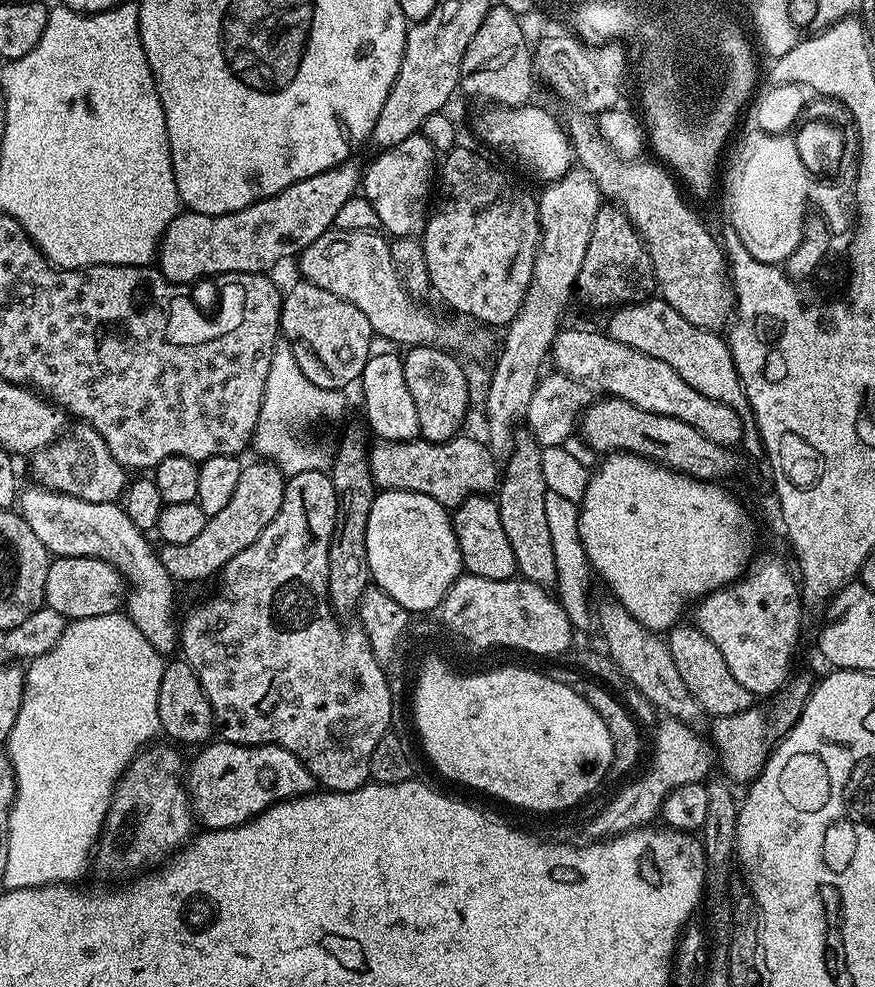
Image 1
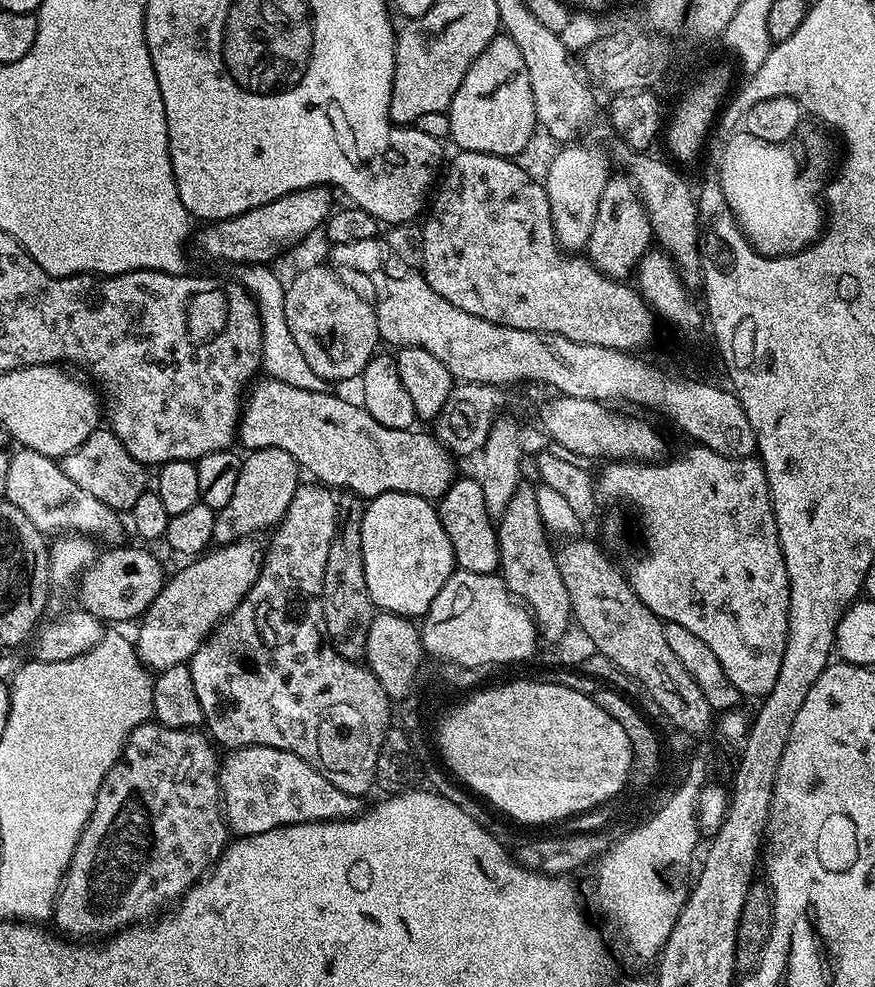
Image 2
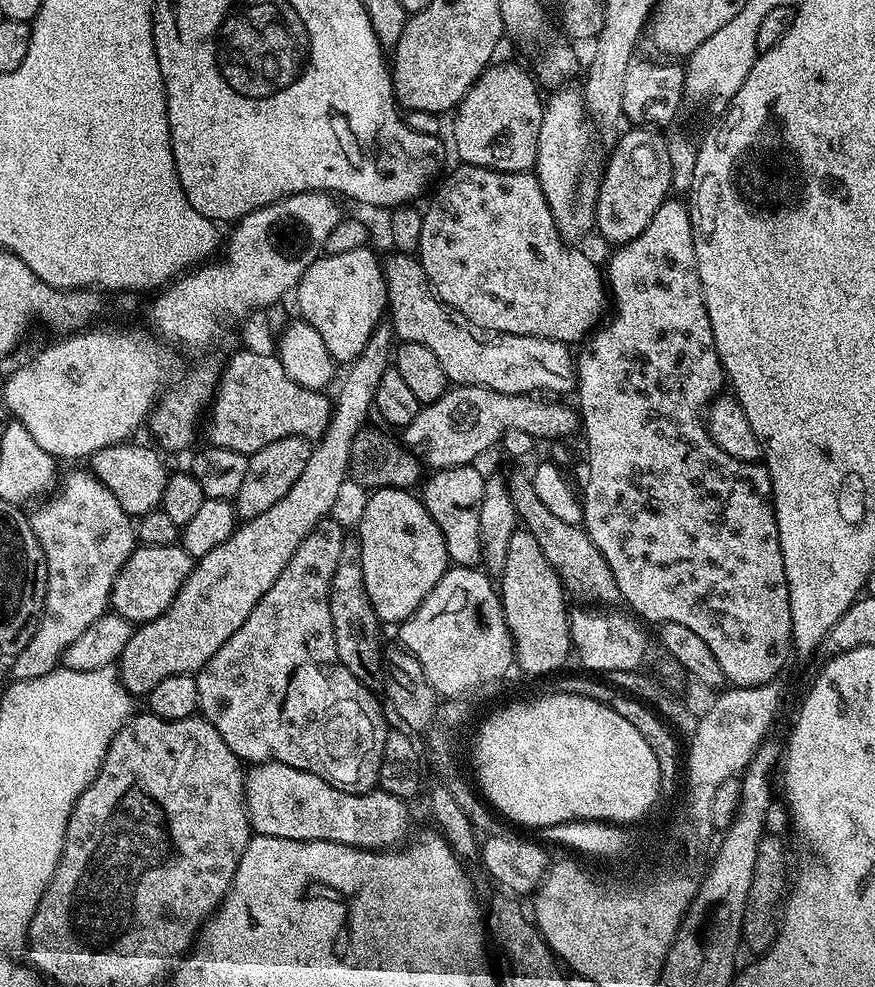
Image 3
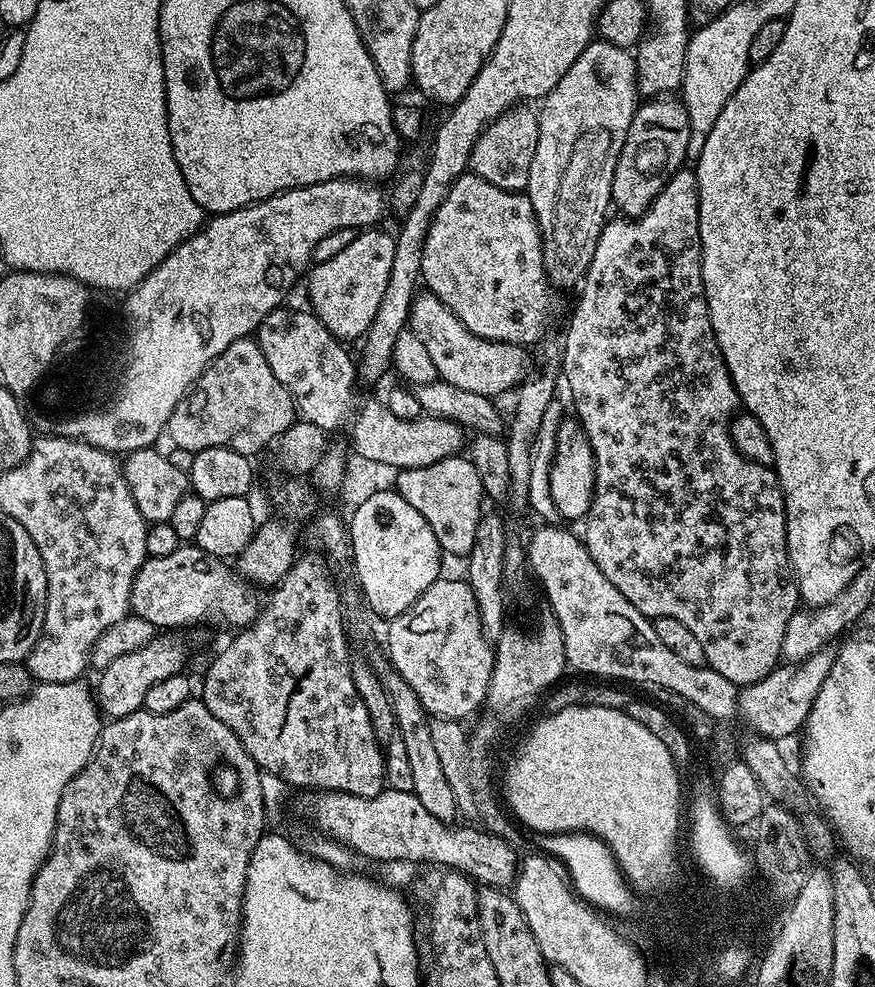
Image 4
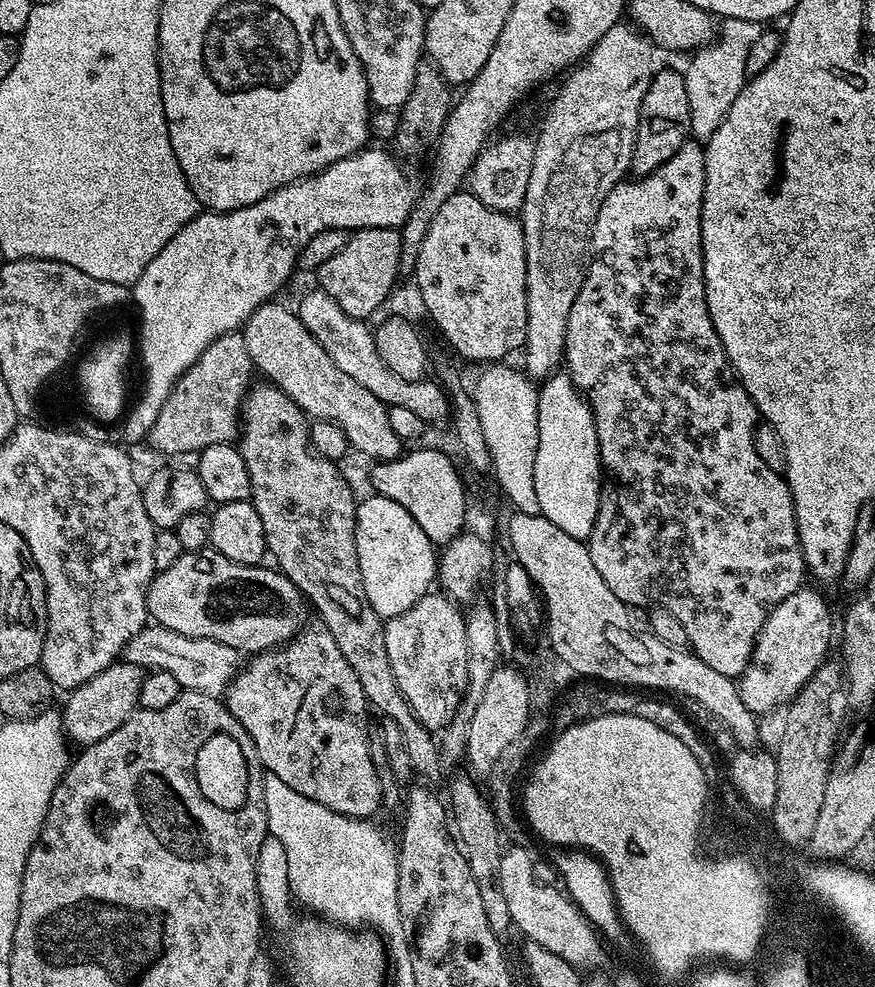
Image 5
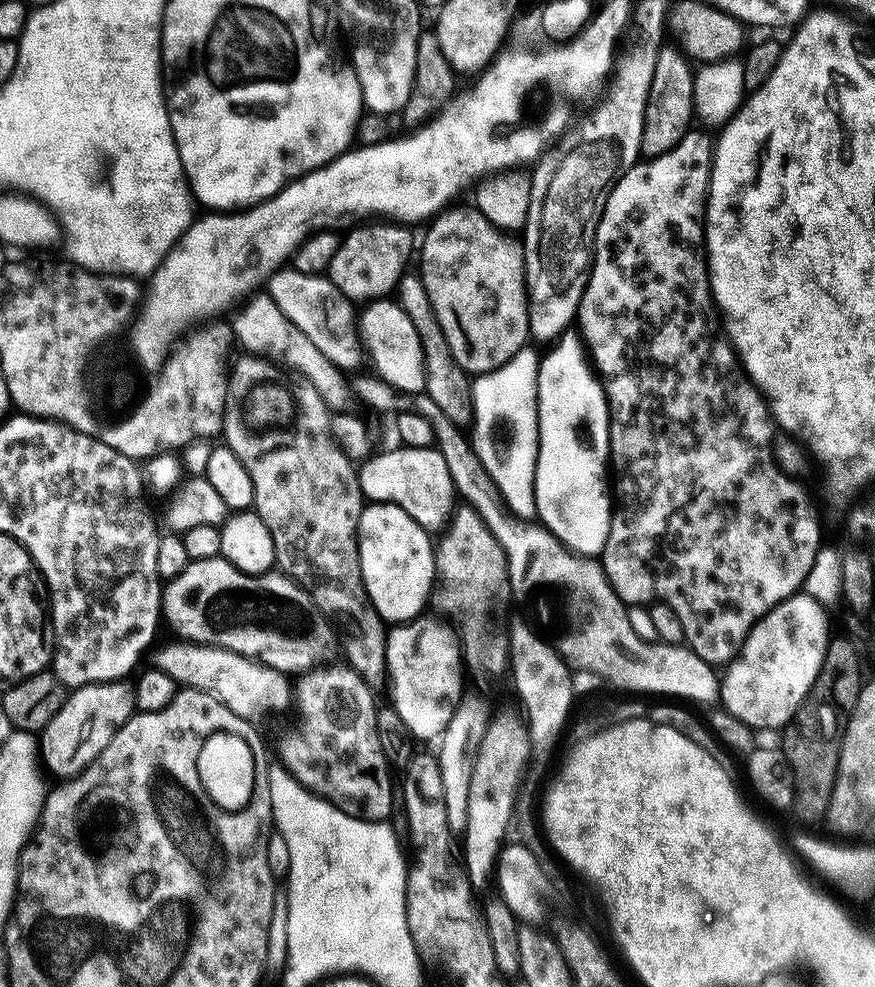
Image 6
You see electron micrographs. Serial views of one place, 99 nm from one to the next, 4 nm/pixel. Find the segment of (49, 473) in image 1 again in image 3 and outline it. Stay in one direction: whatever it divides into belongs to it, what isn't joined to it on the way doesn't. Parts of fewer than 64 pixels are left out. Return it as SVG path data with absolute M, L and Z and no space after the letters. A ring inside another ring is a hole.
M136 443L106 446L92 453L90 457L90 471L103 482L106 490L110 490L110 494L114 494L114 498L118 498L122 510L126 510L126 514L133 518L142 517L160 507L162 492L166 490L170 475L170 468L164 465L165 457L155 447L147 448L144 444Z

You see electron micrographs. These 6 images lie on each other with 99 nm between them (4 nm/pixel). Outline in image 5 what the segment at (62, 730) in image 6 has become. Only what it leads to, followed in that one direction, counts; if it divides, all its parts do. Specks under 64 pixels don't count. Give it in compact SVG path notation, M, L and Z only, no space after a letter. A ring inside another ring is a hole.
M117 662L102 670L102 674L90 678L82 686L71 689L69 696L72 697L65 702L64 708L62 707L67 739L73 745L87 746L106 738L106 734L118 730L118 726L122 726L122 722L126 722L126 718L130 718L132 713L137 711L145 675L143 668Z

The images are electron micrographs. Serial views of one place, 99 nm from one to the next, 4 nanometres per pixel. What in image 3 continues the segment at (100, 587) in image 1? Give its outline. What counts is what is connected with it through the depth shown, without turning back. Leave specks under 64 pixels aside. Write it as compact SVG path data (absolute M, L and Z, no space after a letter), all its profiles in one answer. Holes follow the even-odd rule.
M179 543L136 547L122 566L118 578L112 583L111 611L129 620L133 626L158 618L158 614L165 612L170 602L174 602L182 582L186 582L192 572L193 563L193 556Z

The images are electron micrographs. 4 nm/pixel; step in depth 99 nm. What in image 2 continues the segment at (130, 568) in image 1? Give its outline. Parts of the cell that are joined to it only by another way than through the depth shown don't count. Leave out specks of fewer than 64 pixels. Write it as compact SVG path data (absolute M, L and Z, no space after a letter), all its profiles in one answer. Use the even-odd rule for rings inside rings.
M29 448L12 452L10 470L6 470L6 490L3 495L9 504L18 506L38 531L45 534L83 534L97 541L109 540L112 546L119 545L126 532L126 524L121 513L116 512L106 502L98 502L94 494L82 490L66 478L59 463L51 456L43 456Z

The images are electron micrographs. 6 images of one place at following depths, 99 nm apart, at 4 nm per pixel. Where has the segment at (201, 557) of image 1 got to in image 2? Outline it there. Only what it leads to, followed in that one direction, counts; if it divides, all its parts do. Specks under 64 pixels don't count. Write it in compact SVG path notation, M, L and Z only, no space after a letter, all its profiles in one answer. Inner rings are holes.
M258 448L243 457L234 495L226 506L218 509L214 522L213 541L217 545L255 537L256 532L275 529L294 498L294 490L302 483L302 469L296 459L281 448Z

